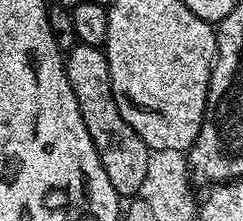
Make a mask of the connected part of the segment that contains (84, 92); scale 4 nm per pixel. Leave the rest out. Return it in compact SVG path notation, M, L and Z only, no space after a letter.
M77 43L65 53L64 59L68 82L72 82L72 94L76 94L76 102L80 106L82 124L88 126L92 146L96 146L100 166L104 166L104 174L108 174L112 190L116 190L119 198L137 197L147 175L151 148L142 141L140 134L136 134L136 130L132 130L132 126L128 126L128 122L124 122L124 114L120 114L120 106L116 106L105 51Z

